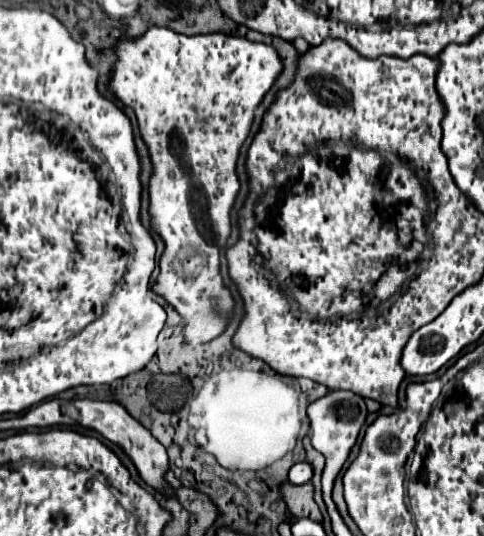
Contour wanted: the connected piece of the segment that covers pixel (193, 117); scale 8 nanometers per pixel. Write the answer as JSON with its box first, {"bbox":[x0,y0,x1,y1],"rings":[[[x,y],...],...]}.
{"bbox":[107,25,283,343],"rings":[[[151,25],[147,33],[137,39],[121,35],[113,53],[115,63],[111,67],[113,71],[107,89],[121,103],[135,111],[141,137],[149,149],[153,173],[165,173],[155,177],[155,181],[149,181],[151,227],[165,244],[159,261],[161,273],[153,285],[153,291],[173,305],[181,315],[185,343],[209,343],[211,339],[223,335],[235,309],[235,299],[229,287],[223,283],[219,271],[219,259],[221,249],[226,247],[231,235],[231,209],[241,187],[237,177],[239,149],[251,131],[257,105],[281,75],[283,61],[273,45],[255,43],[225,33],[189,37],[159,25]]]}

